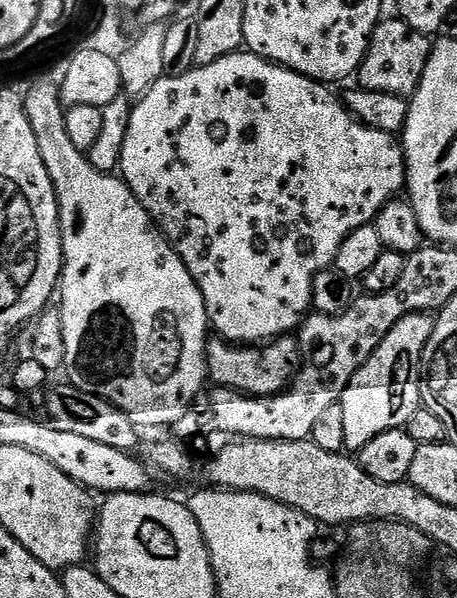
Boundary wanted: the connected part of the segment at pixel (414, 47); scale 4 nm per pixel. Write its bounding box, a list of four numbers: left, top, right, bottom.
[356,18,432,98]

